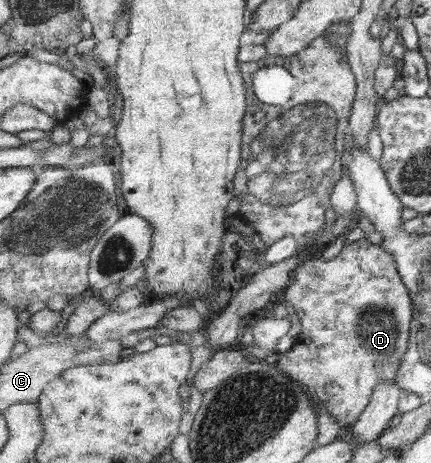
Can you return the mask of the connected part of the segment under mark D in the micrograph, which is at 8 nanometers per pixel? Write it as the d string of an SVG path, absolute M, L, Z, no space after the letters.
M360 239L348 244L335 258L306 259L293 271L292 281L284 294L285 300L293 305L302 330L294 338L293 347L279 356L276 362L278 369L306 386L314 402L322 400L328 414L334 416L341 427L352 429L373 400L378 383L397 380L402 357L409 351L415 308L410 289L397 270L395 257L379 244Z

